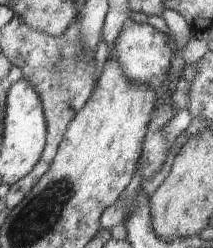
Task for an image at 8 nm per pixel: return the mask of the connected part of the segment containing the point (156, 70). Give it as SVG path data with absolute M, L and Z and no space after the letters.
M129 21L122 29L115 40L114 50L112 51L115 52L126 76L133 83L144 83L152 87L156 93L159 92L159 86L163 78L168 75L174 55L167 43L167 37L168 35L166 36L166 34L148 24L141 25Z

